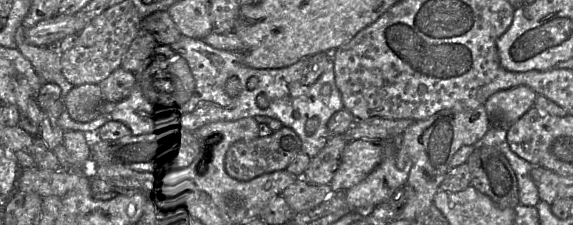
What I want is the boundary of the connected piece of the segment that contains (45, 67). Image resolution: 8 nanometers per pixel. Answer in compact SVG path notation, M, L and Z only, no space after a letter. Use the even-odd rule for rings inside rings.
M23 26L16 33L16 48L29 60L42 82L52 82L54 77L61 73L60 53L55 47L27 43Z

